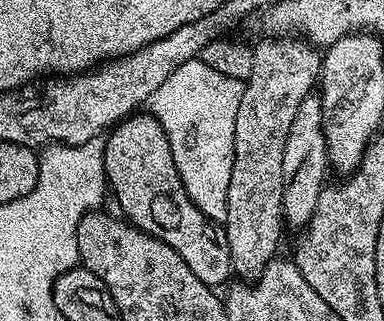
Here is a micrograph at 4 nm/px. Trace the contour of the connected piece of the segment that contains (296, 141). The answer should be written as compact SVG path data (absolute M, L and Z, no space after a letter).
M312 92L300 104L292 128L288 128L288 140L284 140L284 172L282 173L282 216L287 227L304 228L312 220L320 192L328 184L326 170L331 169L330 157L324 140L324 116L322 100Z

